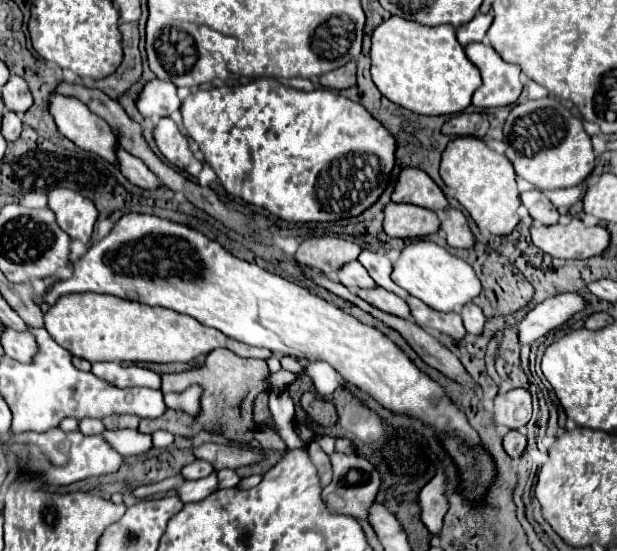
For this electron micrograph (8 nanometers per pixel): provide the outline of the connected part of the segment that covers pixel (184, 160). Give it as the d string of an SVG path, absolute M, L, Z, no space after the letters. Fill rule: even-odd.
M170 117L160 119L160 123L154 129L154 137L156 137L156 145L158 145L160 153L174 167L198 177L198 173L202 171L202 163L192 155L192 151L188 147L188 139L180 133L180 129L176 127L176 123Z

